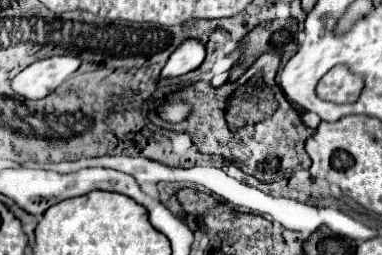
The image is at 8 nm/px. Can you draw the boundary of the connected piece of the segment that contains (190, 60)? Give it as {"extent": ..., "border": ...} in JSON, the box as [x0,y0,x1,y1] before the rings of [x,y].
{"extent":[161,40,205,78],"border":[[[187,40],[179,46],[171,58],[167,60],[165,68],[161,70],[161,78],[177,78],[191,70],[197,70],[205,60],[205,46],[199,40]]]}

